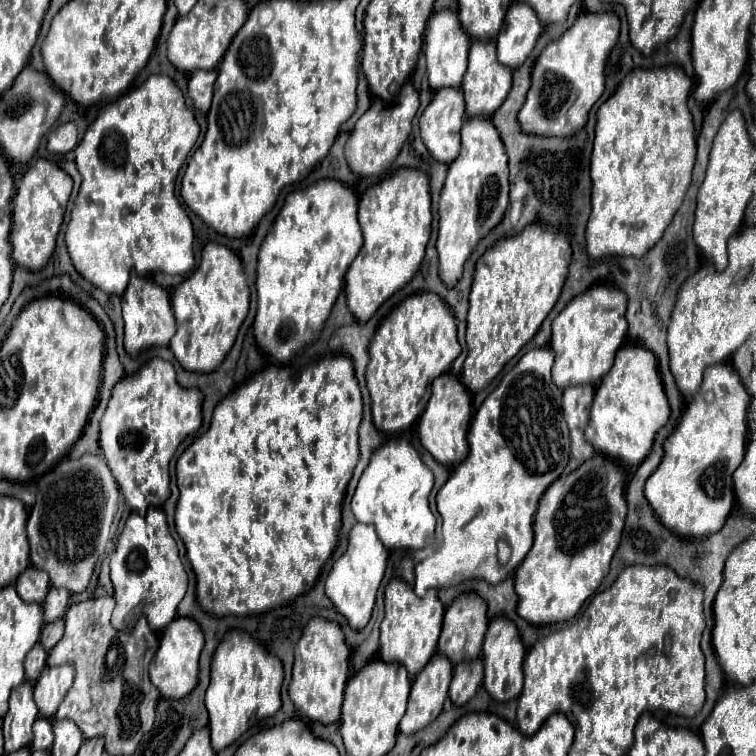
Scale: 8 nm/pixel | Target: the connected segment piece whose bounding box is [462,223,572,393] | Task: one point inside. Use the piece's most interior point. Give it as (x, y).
(517, 281)

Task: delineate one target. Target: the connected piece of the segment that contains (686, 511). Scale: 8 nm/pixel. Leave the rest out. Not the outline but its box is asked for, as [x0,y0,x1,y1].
[644,363,750,537]

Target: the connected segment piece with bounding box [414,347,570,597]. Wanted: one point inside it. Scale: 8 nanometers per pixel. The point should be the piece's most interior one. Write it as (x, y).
(519, 444)

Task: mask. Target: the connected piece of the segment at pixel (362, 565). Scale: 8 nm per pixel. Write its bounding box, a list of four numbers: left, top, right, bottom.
[326,523,388,629]

